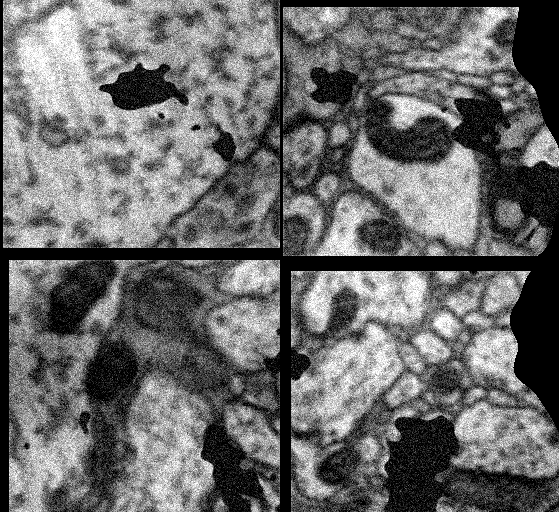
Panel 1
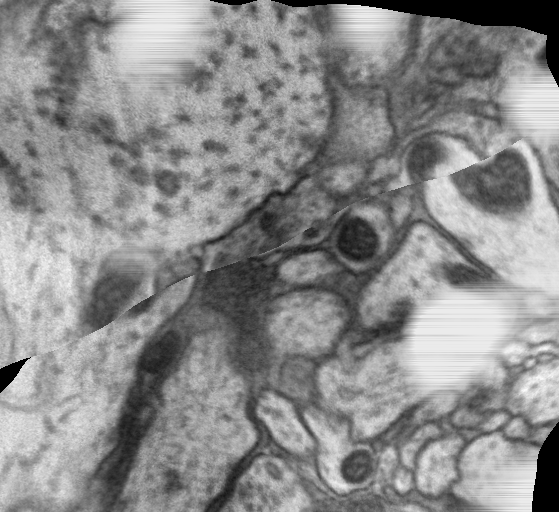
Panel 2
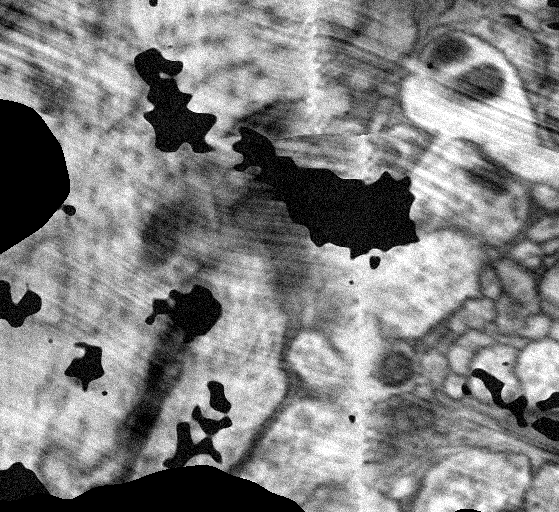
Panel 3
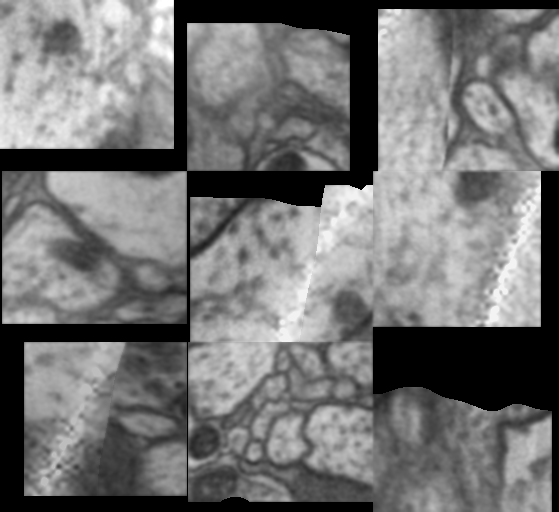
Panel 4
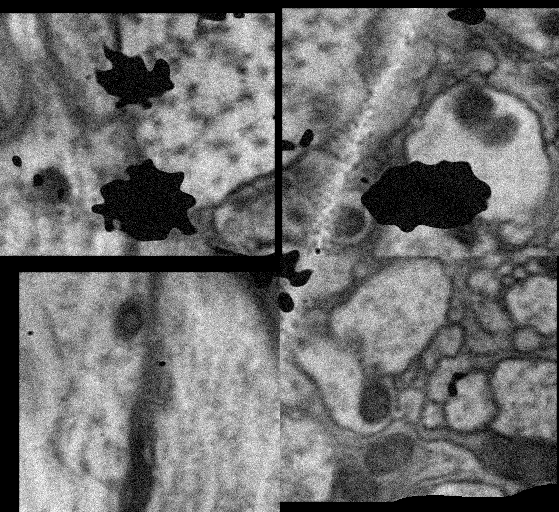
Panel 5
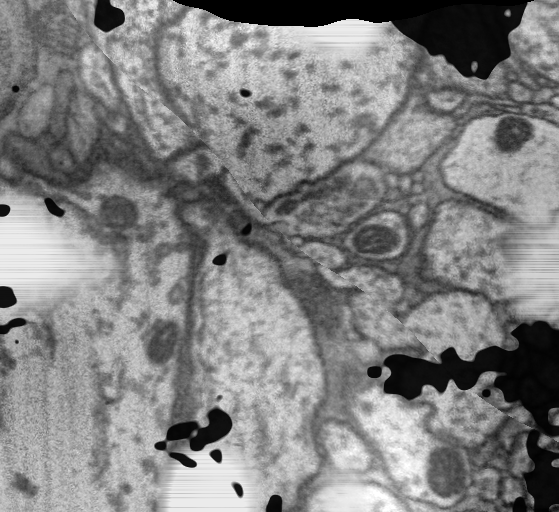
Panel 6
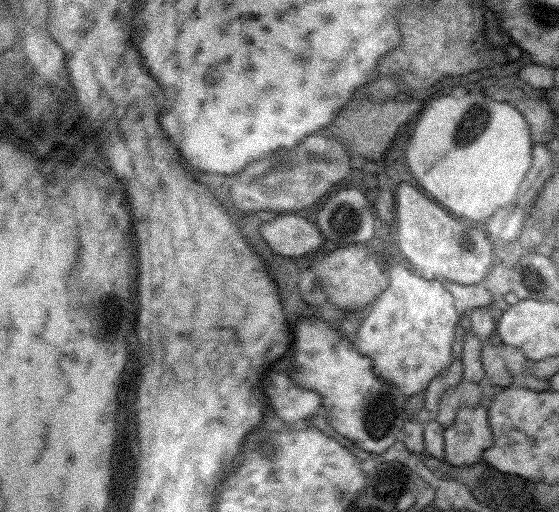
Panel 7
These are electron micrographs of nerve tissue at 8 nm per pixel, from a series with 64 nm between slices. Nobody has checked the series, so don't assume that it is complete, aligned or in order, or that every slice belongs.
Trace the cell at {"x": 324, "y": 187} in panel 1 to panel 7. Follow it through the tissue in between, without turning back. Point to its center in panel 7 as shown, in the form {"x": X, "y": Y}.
{"x": 385, "y": 208}

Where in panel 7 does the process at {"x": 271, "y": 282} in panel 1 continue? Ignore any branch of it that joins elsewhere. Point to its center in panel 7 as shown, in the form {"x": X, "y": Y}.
{"x": 292, "y": 236}

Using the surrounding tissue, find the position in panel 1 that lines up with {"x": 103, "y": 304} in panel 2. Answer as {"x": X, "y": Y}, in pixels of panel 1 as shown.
{"x": 61, "y": 310}

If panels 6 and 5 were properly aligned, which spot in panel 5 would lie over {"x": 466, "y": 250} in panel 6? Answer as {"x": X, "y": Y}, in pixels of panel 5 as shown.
{"x": 425, "y": 237}

